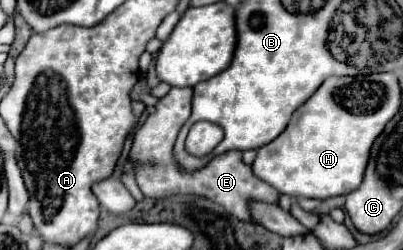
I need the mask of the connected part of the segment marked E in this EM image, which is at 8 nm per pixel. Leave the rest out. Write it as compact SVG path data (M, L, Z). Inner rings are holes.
M172 87L168 95L158 99L156 111L148 115L144 125L136 129L132 157L142 165L138 167L136 173L136 183L140 191L146 197L168 197L174 193L200 195L222 205L234 217L242 221L252 221L248 213L248 201L258 197L258 201L278 203L280 193L274 187L270 187L266 181L254 177L252 167L242 161L242 151L226 151L194 173L186 173L184 169L178 169L178 161L174 161L174 141L178 137L182 123L186 123L186 119L190 117L190 103L192 103L190 87Z

